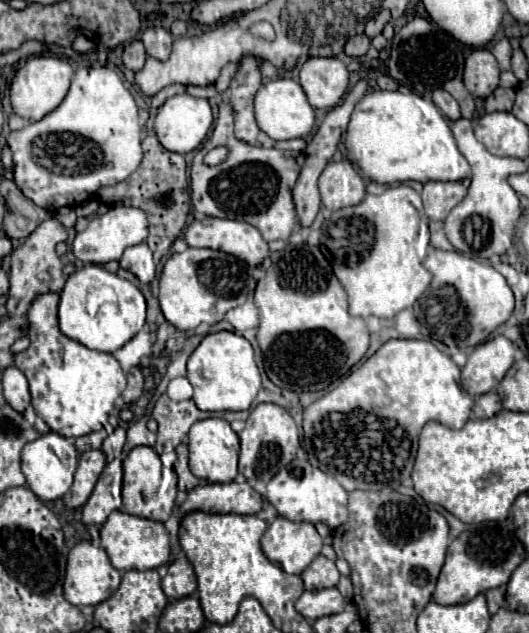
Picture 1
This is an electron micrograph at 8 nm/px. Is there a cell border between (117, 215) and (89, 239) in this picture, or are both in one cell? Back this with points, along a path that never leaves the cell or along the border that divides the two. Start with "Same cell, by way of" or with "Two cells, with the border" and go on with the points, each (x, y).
Same cell, by way of (110, 236)

